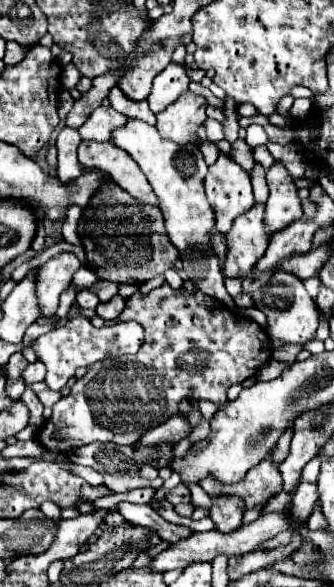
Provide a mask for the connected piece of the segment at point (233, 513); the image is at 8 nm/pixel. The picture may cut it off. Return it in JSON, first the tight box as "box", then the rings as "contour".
{"box":[210,500,242,534],"contour":[[[212,500],[212,508],[210,508],[210,518],[216,526],[218,532],[222,534],[230,534],[234,532],[240,524],[242,524],[242,504],[238,504],[238,500]]]}

